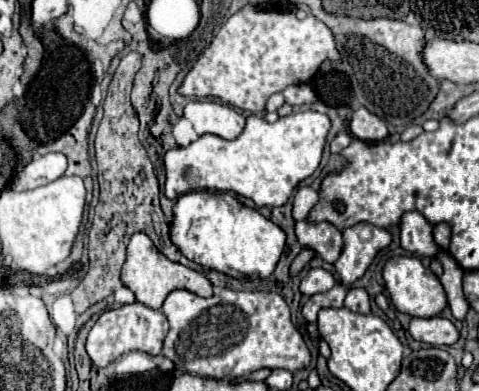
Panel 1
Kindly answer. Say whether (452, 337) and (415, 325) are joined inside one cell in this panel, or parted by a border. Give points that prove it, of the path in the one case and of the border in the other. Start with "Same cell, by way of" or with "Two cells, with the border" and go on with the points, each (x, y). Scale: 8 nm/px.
Same cell, by way of (448, 339), (437, 330)

